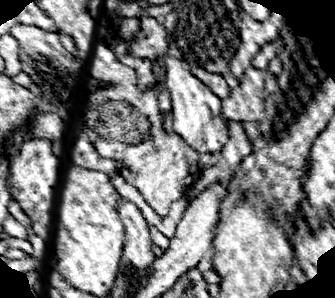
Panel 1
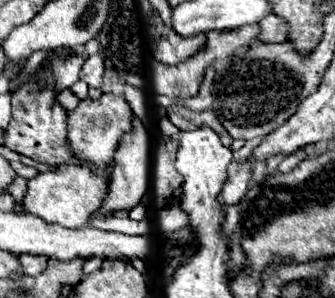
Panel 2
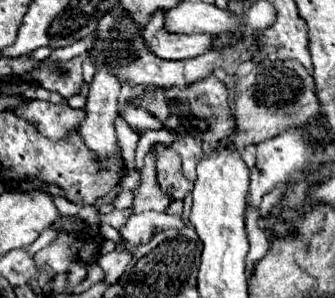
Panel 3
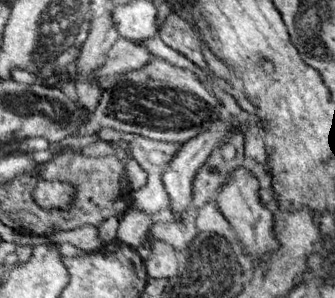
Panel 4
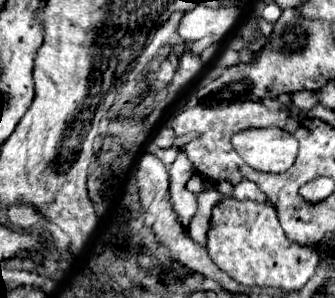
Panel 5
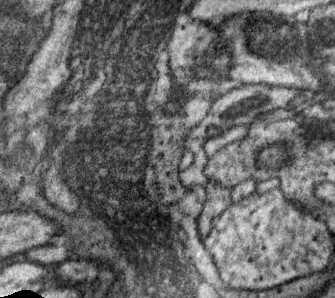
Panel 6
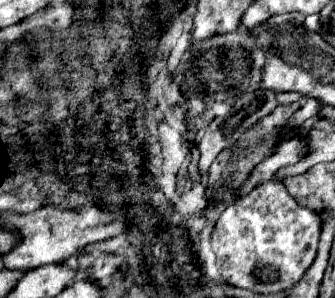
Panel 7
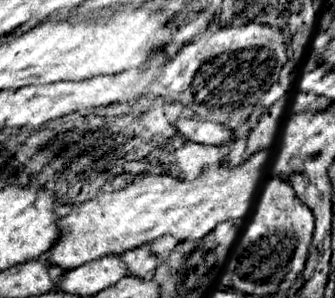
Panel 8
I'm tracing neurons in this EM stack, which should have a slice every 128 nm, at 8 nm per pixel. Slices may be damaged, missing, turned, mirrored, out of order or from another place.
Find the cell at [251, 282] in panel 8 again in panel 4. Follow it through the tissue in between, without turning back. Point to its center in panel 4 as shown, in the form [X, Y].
[112, 279]

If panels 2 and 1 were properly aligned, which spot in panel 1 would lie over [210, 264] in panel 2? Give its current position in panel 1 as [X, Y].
[267, 191]

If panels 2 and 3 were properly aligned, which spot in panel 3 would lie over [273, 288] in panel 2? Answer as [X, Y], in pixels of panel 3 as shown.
[275, 285]

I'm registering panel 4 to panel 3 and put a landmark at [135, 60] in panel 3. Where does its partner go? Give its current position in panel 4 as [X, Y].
[115, 66]

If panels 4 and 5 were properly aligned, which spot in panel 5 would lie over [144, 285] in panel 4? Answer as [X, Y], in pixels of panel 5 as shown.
[219, 248]

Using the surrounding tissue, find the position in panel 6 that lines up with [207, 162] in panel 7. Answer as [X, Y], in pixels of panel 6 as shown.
[205, 162]

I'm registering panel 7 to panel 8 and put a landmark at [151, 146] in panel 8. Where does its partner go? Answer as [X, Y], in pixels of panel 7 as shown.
[138, 135]

